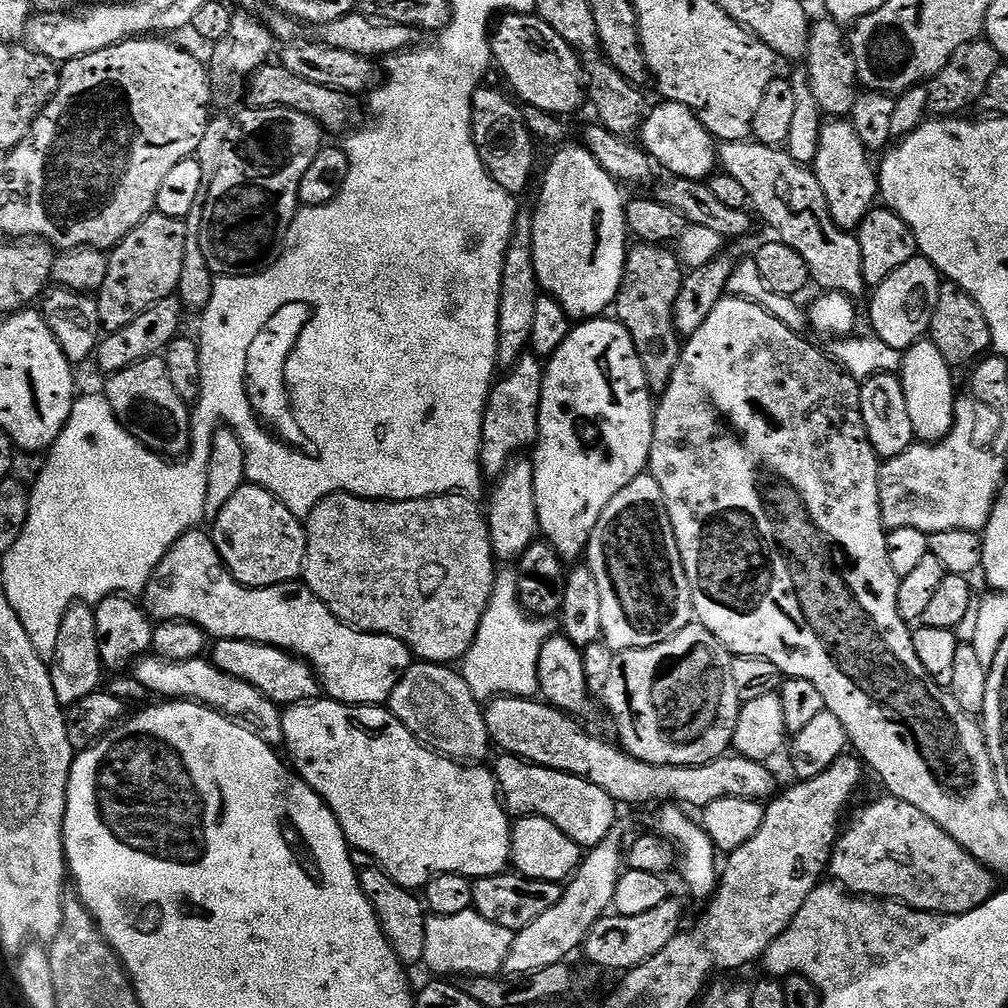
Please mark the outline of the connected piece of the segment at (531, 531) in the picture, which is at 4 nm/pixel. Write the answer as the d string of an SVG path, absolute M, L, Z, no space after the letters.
M531 459L513 460L491 487L492 497L488 500L488 508L486 504L486 519L490 530L492 554L500 562L519 561L529 546L541 535L538 506L534 494L534 466Z

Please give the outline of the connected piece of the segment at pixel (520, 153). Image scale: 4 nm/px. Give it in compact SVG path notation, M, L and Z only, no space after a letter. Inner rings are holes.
M487 86L477 88L472 99L472 137L494 182L498 182L502 190L519 194L527 190L532 180L532 171L536 168L536 152L532 149L534 137L528 131L528 121L521 105L505 92Z

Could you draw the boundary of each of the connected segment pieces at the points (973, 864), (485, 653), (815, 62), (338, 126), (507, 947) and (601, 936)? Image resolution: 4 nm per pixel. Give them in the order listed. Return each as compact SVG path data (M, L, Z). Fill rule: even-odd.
M885 795L883 799L874 801L849 828L847 825L841 831L836 841L836 847L832 850L830 876L833 881L843 884L849 892L857 896L894 900L902 904L907 904L909 908L916 908L920 912L938 912L941 916L961 916L978 906L982 906L990 897L996 895L998 891L998 885L996 885L997 877L994 875L992 869L987 868L982 862L974 859L950 834L946 834L946 830L942 830L938 826L938 822L926 818L926 814L922 814L922 810L918 810L918 806L910 806L910 802L902 802L897 796Z
M497 571L486 614L482 616L478 634L462 661L466 686L470 686L470 694L481 702L491 702L498 696L532 698L540 690L538 654L542 654L542 646L548 641L550 629L544 625L547 623L530 616L524 609L516 585L518 576L515 571L512 572Z
M831 18L815 21L808 35L806 71L808 85L818 102L821 113L828 118L848 118L856 111L858 81L852 57L850 36L841 25ZM808 64L808 65L807 65Z
M269 62L254 73L246 85L246 100L254 108L289 108L298 110L320 123L321 129L347 133L353 126L359 125L360 103L355 96L330 90L326 86L314 86L306 78L298 78L291 70L286 70L279 62ZM351 124L356 124L352 125ZM348 128L348 129L347 129Z
M475 910L449 916L429 915L423 963L440 978L494 976L503 973L506 958L512 953L513 935L502 926L494 926L494 922L482 918Z
M669 898L654 906L654 910L645 912L633 912L631 914L606 914L590 930L590 934L584 939L582 945L583 955L588 955L592 964L600 968L620 968L619 970L631 970L642 966L658 950L668 945L681 931L684 920L684 904L675 898Z

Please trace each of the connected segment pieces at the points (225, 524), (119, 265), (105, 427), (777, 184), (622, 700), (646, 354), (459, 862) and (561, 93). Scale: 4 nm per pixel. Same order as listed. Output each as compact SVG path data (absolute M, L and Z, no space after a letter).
M245 482L238 490L238 494L234 494L230 502L226 502L226 506L215 515L213 520L216 521L212 524L210 542L216 547L217 557L223 560L224 566L240 584L245 584L248 588L269 588L275 584L293 583L303 573L308 541L305 525L301 517L286 510L283 502L266 489Z
M152 211L138 227L126 234L122 243L111 249L106 282L96 296L101 329L105 333L122 330L122 326L130 326L134 318L142 318L142 314L162 302L162 298L173 295L180 286L185 258L185 221Z
M77 395L72 403L72 413L68 419L68 425L62 430L62 434L52 444L46 453L48 461L44 464L44 469L36 476L36 481L31 481L30 491L30 514L26 518L26 526L18 538L18 542L3 553L4 560L4 584L2 590L14 606L22 626L26 626L26 634L30 634L30 642L34 642L34 650L45 658L50 658L56 653L56 643L58 642L58 630L62 626L62 618L66 610L72 604L91 604L93 606L105 600L107 596L117 594L140 594L148 587L148 583L156 574L156 569L166 554L178 542L178 538L189 535L192 528L200 519L206 516L206 475L188 476L188 468L184 462L173 462L171 459L159 456L157 452L150 451L138 438L134 438L131 432L120 423L116 412L110 406L107 395L84 396Z
M748 138L721 143L718 162L723 175L735 178L746 190L755 215L759 219L761 216L776 231L775 239L802 254L813 285L817 284L824 292L840 292L843 296L853 298L859 298L866 291L860 241L851 231L838 227L834 222L826 194L822 194L822 186L811 167L796 163L796 159L783 147L753 142Z
M699 622L688 624L674 638L658 646L616 653L610 679L602 693L604 704L620 731L619 747L634 758L654 766L702 766L714 762L732 748L741 701L734 687L732 652Z
M633 243L628 250L622 286L616 295L615 319L626 326L630 338L636 344L644 372L648 375L648 386L653 390L668 385L672 371L680 361L682 337L676 330L674 309L680 285L684 283L686 275L681 264L679 255L671 247Z
M321 698L307 704L296 704L293 708L283 709L282 715L284 718L282 722L283 747L288 748L289 757L287 756L287 759L296 775L302 777L328 803L330 810L338 818L338 826L342 826L344 837L347 838L349 845L355 851L365 852L373 856L376 863L384 869L384 872L390 874L390 878L394 878L394 882L398 882L398 886L409 890L422 890L441 872L479 878L501 875L509 867L512 859L510 813L502 803L500 790L496 786L496 777L489 769L487 772L484 766L469 766L467 763L457 762L432 751L414 734L410 734L410 730L406 730L403 722L384 706L353 706L340 704L336 700Z
M505 15L495 25L490 39L495 67L500 67L501 74L508 76L512 83L511 91L528 108L537 108L543 112L551 112L554 116L568 118L571 112L578 111L586 104L586 77L581 57L576 49L564 41L562 34L557 34L541 16Z

